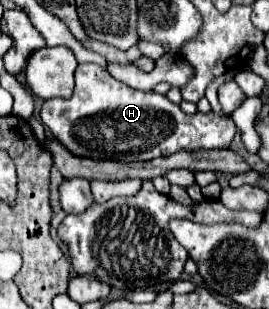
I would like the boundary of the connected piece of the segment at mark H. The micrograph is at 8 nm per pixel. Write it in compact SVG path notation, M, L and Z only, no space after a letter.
M79 65L75 71L75 91L71 99L49 99L41 107L41 121L53 133L53 137L65 145L73 155L89 159L113 157L115 161L149 161L155 157L167 157L177 151L197 149L227 149L235 135L235 123L229 117L221 117L221 123L213 115L185 115L179 105L155 91L137 91L129 85L113 79L109 71L97 65Z

